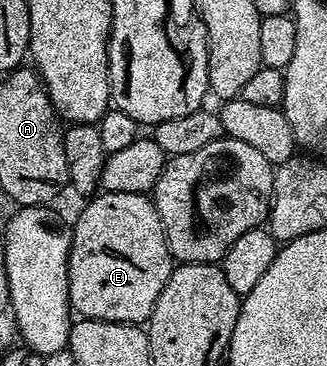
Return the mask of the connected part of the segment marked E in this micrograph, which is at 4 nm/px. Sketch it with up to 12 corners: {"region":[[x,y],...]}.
{"region":[[99,192],[71,230],[71,309],[146,323],[173,269],[147,194]]}

